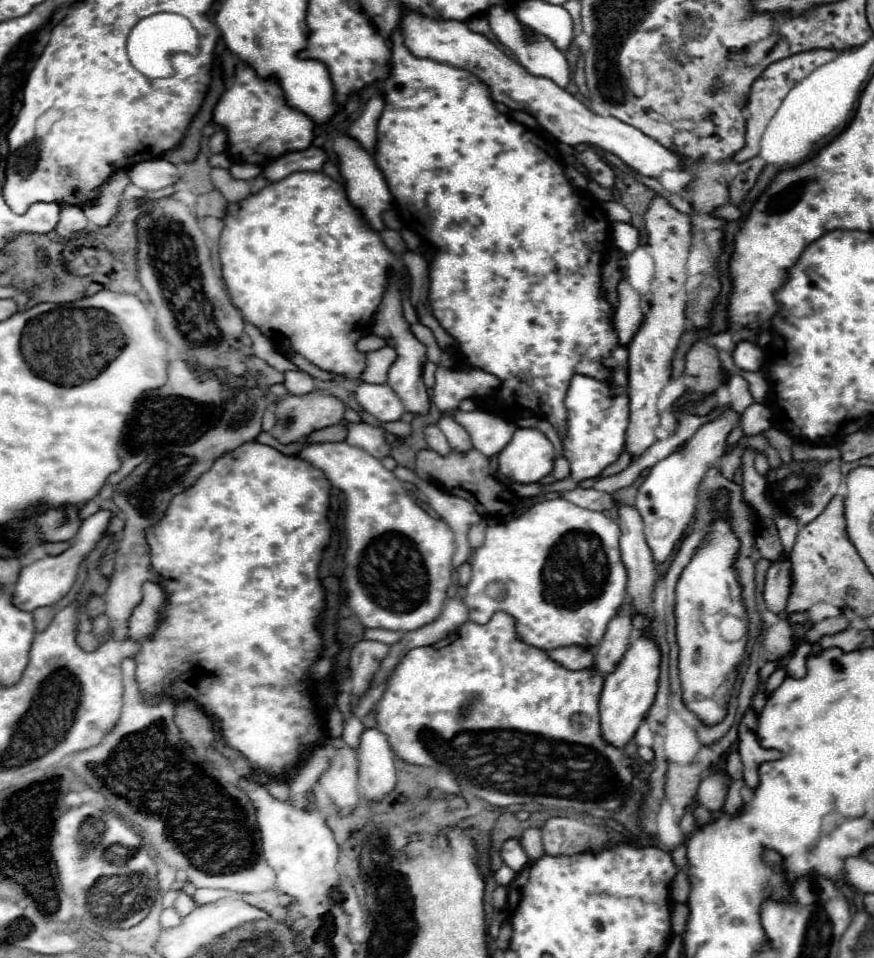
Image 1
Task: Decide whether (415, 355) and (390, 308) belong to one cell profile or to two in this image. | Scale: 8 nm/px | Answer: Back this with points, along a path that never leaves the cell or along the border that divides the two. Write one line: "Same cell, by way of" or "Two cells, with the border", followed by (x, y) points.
Same cell, by way of (398, 332)

